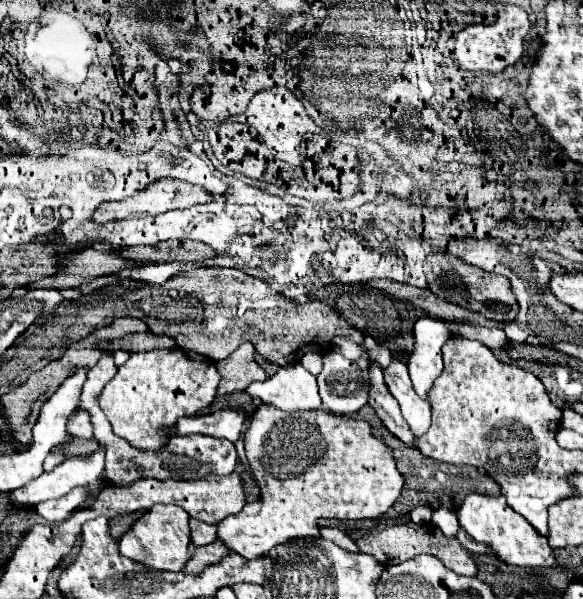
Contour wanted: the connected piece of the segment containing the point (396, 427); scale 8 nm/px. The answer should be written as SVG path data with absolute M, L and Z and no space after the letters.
M377 365L369 367L369 375L371 375L371 395L369 395L369 405L375 409L377 417L381 419L381 423L403 443L407 443L409 447L415 447L417 437L411 433L411 429L407 427L407 421L401 417L399 411L399 403L395 401L395 397L391 397L391 393L387 391L387 385L383 381L383 371Z

